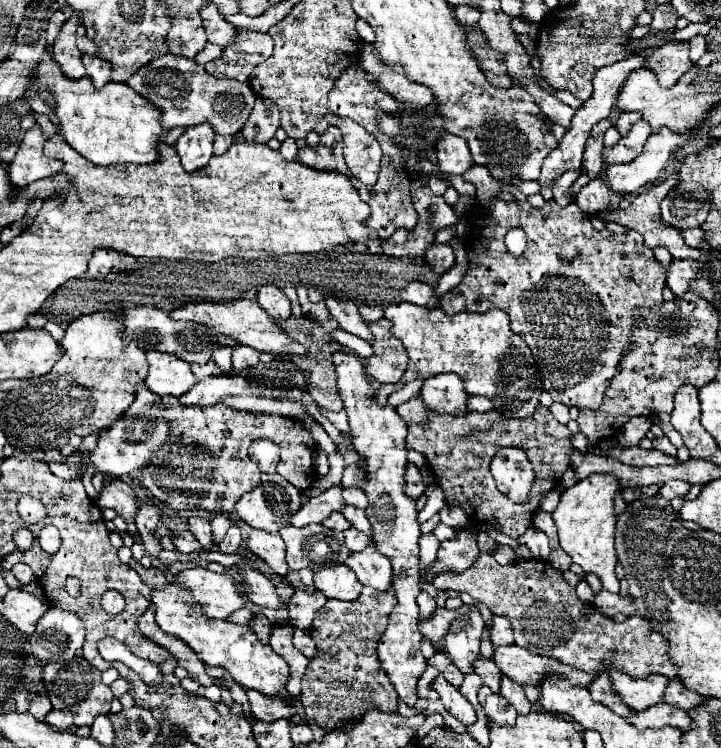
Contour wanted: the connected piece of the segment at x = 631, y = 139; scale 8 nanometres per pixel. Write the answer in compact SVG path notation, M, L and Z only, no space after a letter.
M638 120L638 124L632 126L626 138L622 138L614 148L604 148L602 156L606 164L626 164L632 162L644 148L648 136L652 134L650 124L646 120Z

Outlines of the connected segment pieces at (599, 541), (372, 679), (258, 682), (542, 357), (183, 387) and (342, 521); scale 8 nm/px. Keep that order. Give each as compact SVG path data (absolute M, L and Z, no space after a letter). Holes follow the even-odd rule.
M592 474L586 480L580 480L576 486L562 492L560 504L552 512L552 518L558 526L560 546L572 558L574 564L582 566L584 572L592 572L602 580L604 590L618 592L620 584L614 574L616 550L614 550L614 494L620 488L618 480L612 474Z
M366 586L356 600L328 600L316 612L310 636L318 650L306 668L300 694L308 722L318 724L324 732L332 732L338 724L344 726L360 720L366 710L398 712L398 694L382 670L376 652L394 606L396 600L392 592L378 592Z
M170 582L162 590L152 590L150 602L156 608L156 624L164 632L182 638L198 654L198 658L204 664L222 666L234 678L234 682L244 688L252 688L268 696L282 696L288 700L286 680L288 680L290 670L288 670L286 660L274 654L270 646L262 644L248 626L202 616L202 608L194 604L194 598L186 590L178 588L178 584L174 582Z
M494 200L492 206L488 210L482 210L480 204L474 206L474 210L468 214L468 218L472 218L472 230L470 230L470 238L466 242L466 252L468 252L468 272L462 278L462 282L458 286L454 286L452 290L448 290L446 294L442 294L440 298L440 306L444 312L448 314L458 314L458 312L488 312L490 308L500 308L510 316L510 326L514 332L518 332L526 344L530 346L536 364L538 364L538 372L542 376L542 390L546 390L554 402L562 402L566 406L576 406L576 408L598 408L598 404L602 404L604 392L610 386L610 380L618 368L618 360L622 360L622 356L626 356L626 352L630 352L630 344L632 344L632 330L634 324L642 320L640 308L646 308L650 304L662 304L662 288L666 286L666 270L660 266L660 262L654 258L654 252L650 248L646 248L642 244L642 234L628 230L626 226L620 226L616 222L610 222L602 232L594 230L590 224L590 218L586 218L578 204L570 202L566 208L554 204L554 200L548 200L542 208L532 208L528 202L516 204L516 202L504 202L504 200ZM510 228L522 228L526 232L528 238L528 246L524 250L522 256L512 256L508 252L508 248L504 246L504 236Z
M184 360L150 362L146 386L160 396L182 396L196 384L190 364Z
M332 512L326 520L322 520L322 524L324 524L326 528L340 530L340 532L344 532L344 530L348 530L348 528L350 528L350 522L344 518L344 514L342 514L342 512Z

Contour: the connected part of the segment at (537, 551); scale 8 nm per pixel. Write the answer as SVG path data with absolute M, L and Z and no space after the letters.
M528 530L522 538L520 544L528 546L532 550L532 556L538 560L548 560L550 554L550 546L548 546L548 536L544 532L538 530Z

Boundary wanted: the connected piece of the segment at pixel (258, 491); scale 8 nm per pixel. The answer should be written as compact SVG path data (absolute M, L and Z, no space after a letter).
M260 482L252 492L246 492L236 514L252 528L276 534L290 524L290 516L300 510L300 490L290 482Z

